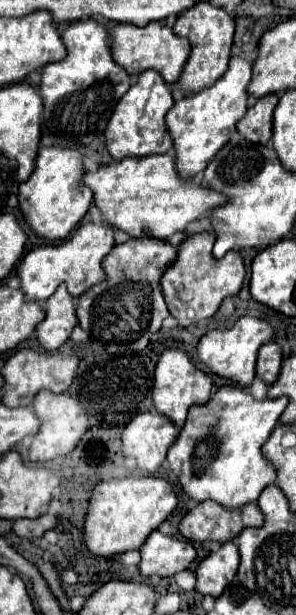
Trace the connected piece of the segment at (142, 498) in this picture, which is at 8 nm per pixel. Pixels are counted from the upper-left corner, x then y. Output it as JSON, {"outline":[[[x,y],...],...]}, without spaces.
{"outline":[[[125,477],[101,481],[95,485],[89,499],[83,525],[85,545],[95,557],[111,557],[139,549],[149,533],[167,519],[175,505],[177,497],[173,487],[161,477]]]}

